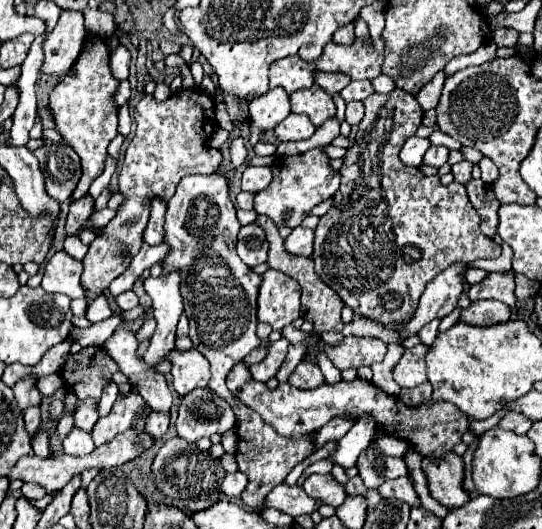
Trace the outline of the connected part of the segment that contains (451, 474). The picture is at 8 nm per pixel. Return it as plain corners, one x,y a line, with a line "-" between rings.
455,452
441,458
439,464
423,462
423,470
429,480
431,496
447,510
455,510
471,500
471,494
463,488
465,464

